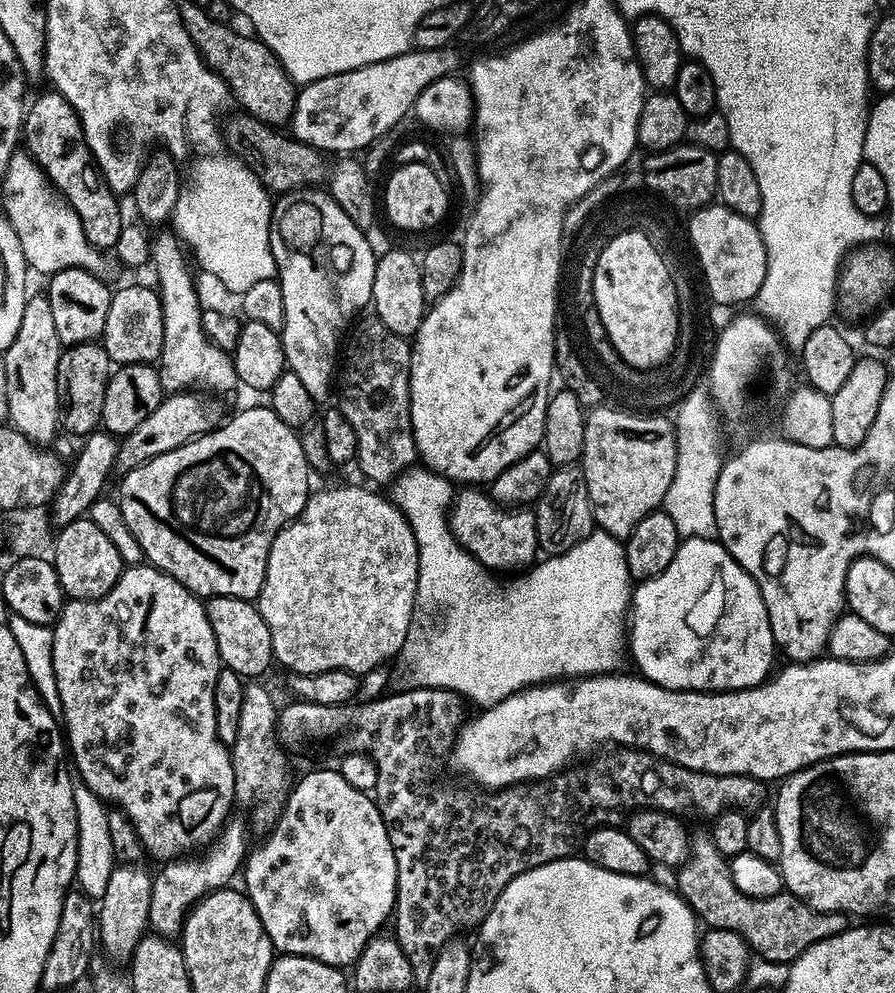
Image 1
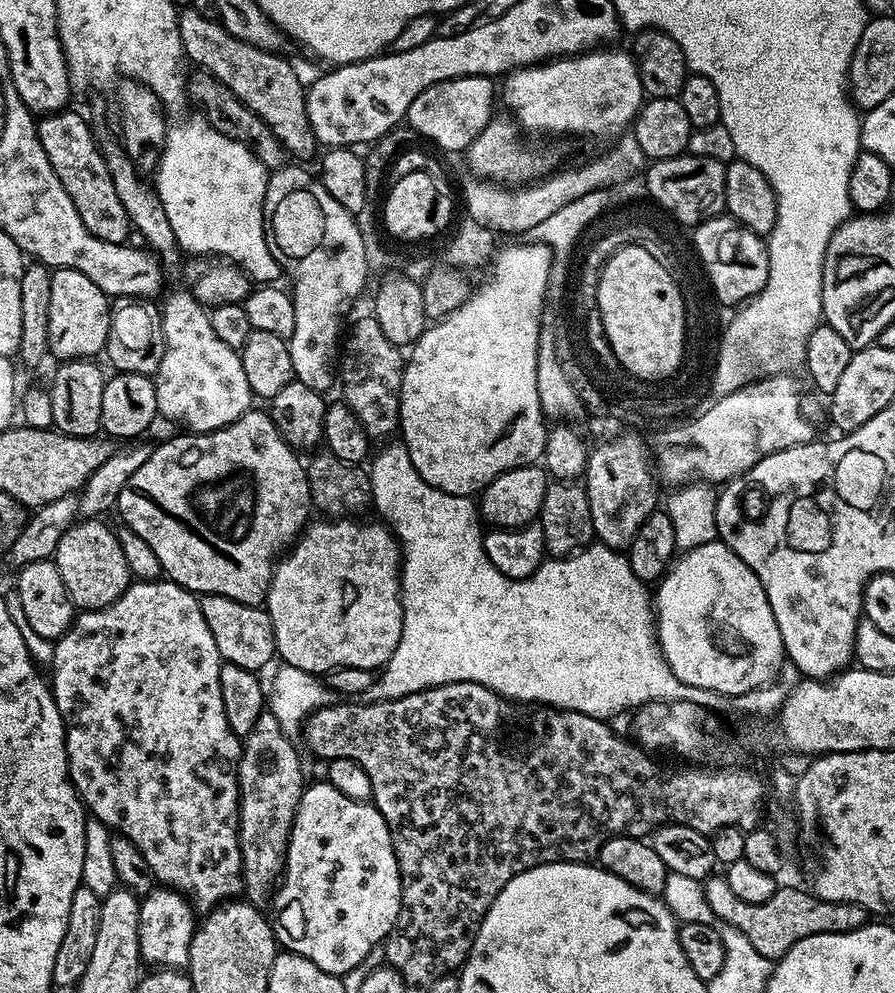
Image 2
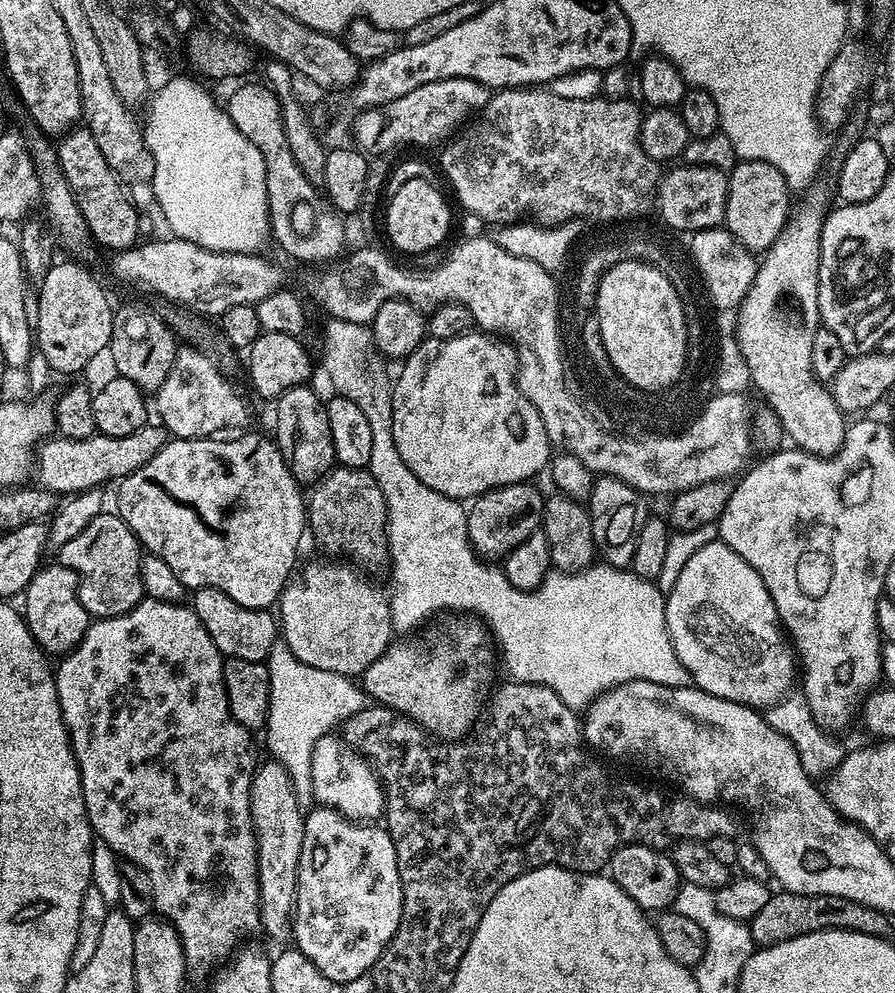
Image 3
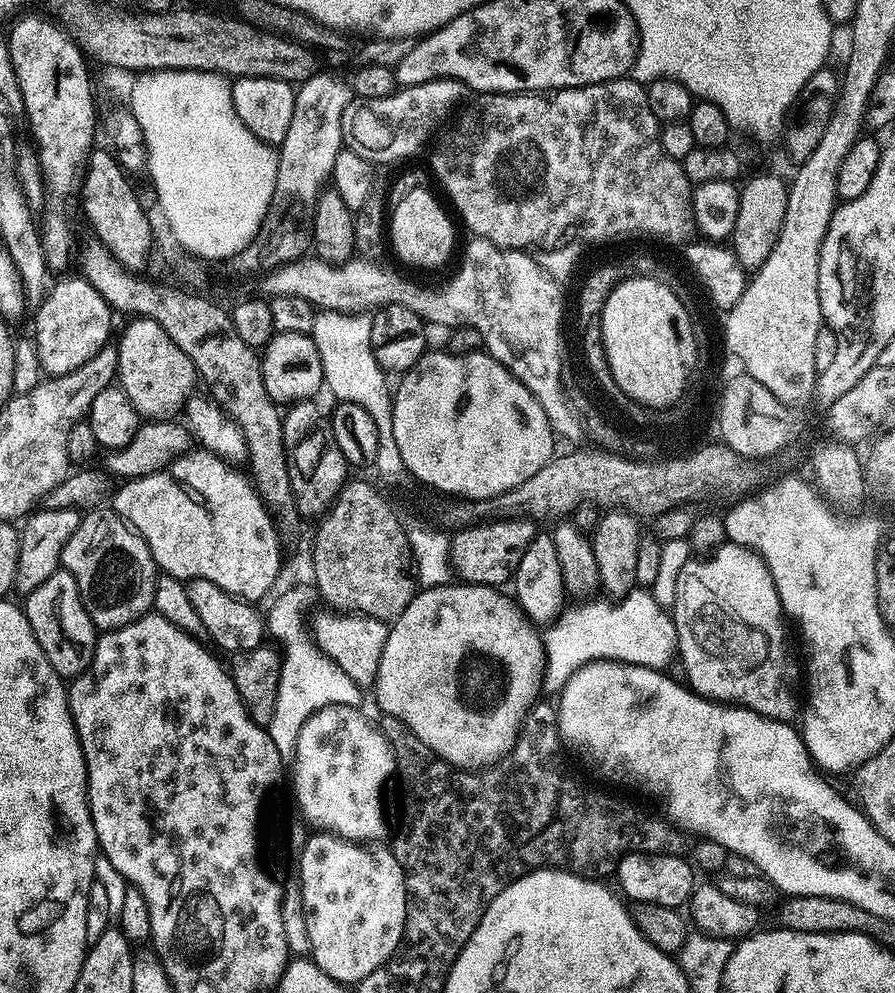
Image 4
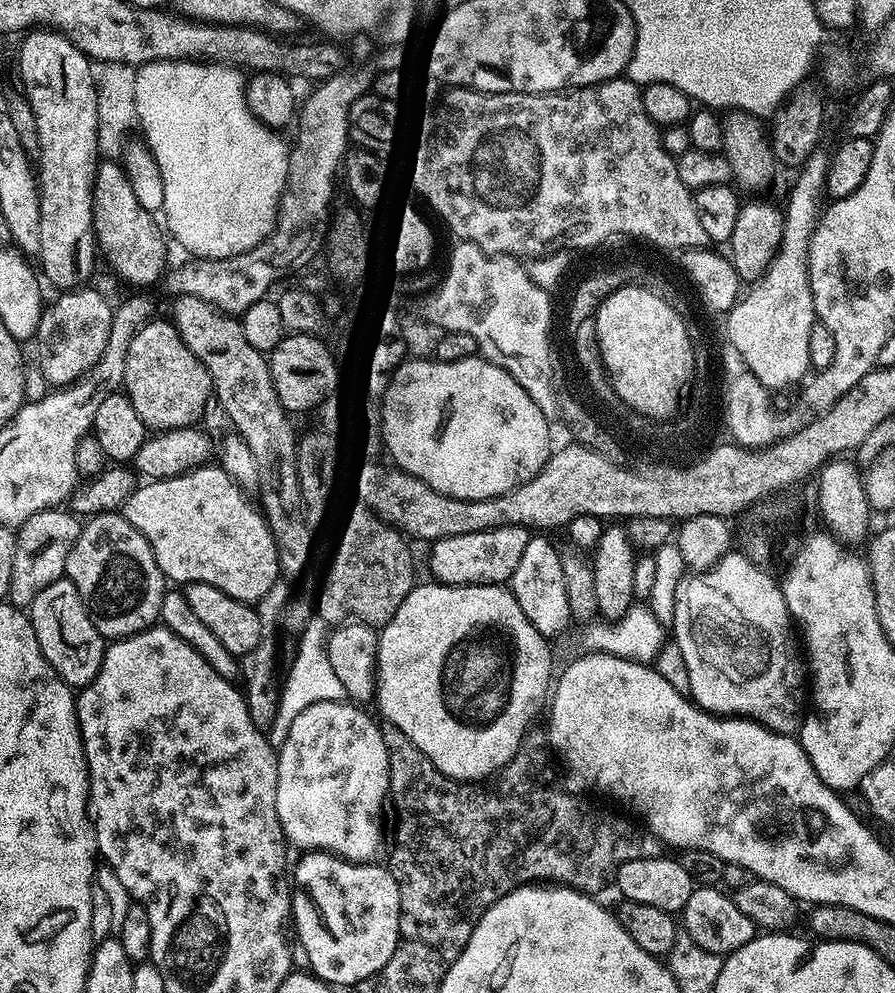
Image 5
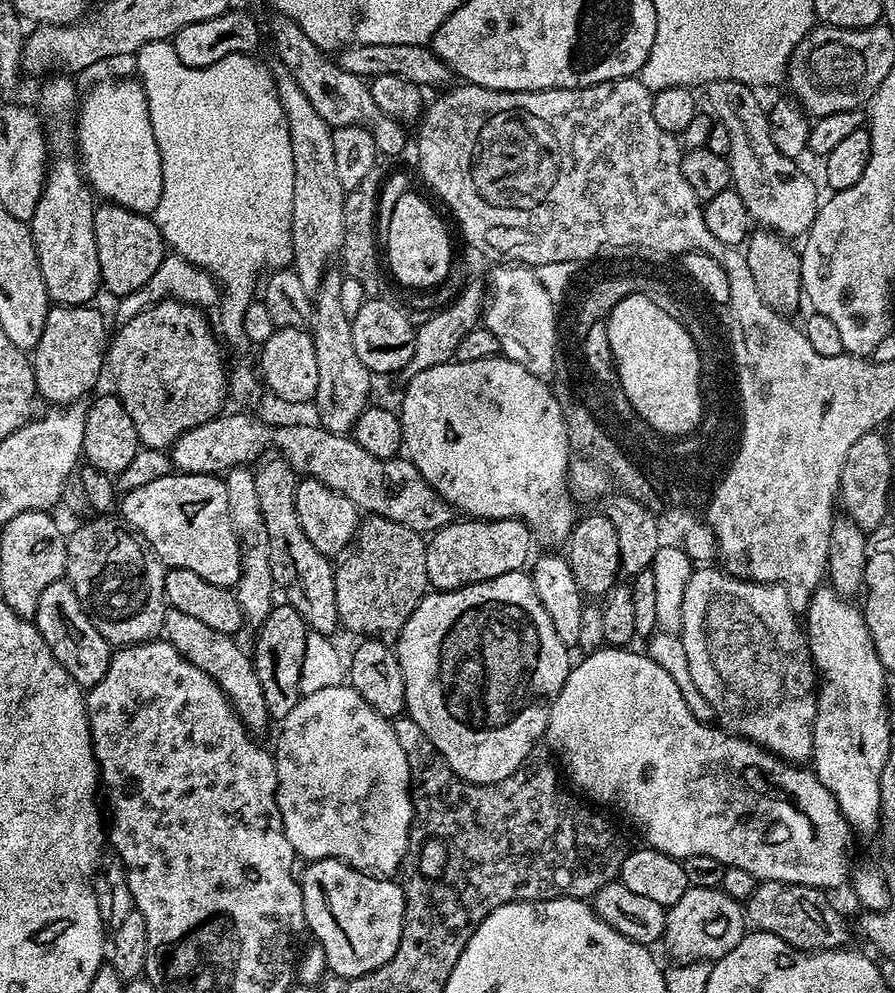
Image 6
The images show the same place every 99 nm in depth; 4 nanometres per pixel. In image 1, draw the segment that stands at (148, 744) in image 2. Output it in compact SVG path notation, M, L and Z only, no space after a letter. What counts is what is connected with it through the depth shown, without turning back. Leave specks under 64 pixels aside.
M141 562L125 567L118 582L106 595L99 596L96 600L69 599L56 618L52 637L54 638L52 661L60 695L62 728L66 733L66 748L70 753L75 773L78 776L80 774L79 779L90 790L94 790L94 794L98 794L100 800L111 802L115 807L123 809L134 822L134 828L142 838L145 853L160 860L159 862L195 853L211 844L220 835L220 829L229 819L228 811L234 807L236 796L232 754L229 745L223 744L218 738L218 726L214 718L214 686L222 665L214 630L206 618L204 600L195 596L189 588L182 586L174 578L170 578L170 574L166 574L162 569Z

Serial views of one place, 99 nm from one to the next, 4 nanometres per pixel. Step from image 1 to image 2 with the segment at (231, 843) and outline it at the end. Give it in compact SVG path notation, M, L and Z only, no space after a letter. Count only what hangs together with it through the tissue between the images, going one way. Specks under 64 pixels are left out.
M153 886L142 897L138 910L138 946L145 965L158 968L187 969L190 942L196 933L198 916L193 901L183 891L171 886Z

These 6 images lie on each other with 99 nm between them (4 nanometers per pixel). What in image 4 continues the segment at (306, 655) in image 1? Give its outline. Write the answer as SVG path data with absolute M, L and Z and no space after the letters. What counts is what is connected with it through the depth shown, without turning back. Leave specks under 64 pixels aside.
M323 610L310 620L310 636L323 656L328 656L354 682L361 686L372 686L376 683L378 662L382 658L382 646L386 646L389 625L383 620L369 616L349 614L339 610Z

